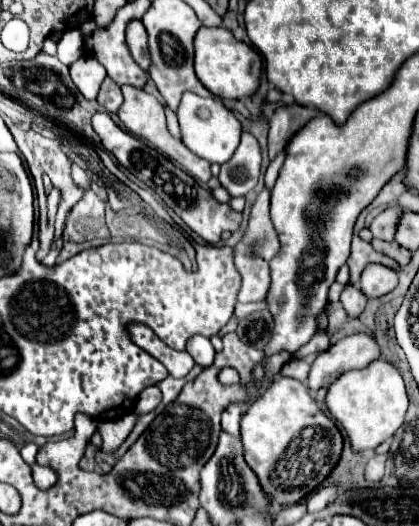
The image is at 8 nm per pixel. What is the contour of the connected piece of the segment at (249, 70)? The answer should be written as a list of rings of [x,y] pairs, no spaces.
[[[201,27],[195,35],[195,73],[203,85],[221,99],[241,99],[259,87],[261,57],[243,41],[237,41],[225,27]]]

